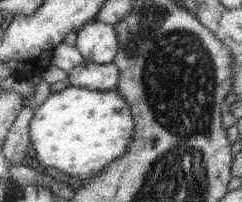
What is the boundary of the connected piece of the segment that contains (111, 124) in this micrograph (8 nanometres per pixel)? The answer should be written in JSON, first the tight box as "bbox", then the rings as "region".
{"bbox":[29,85,136,177],"region":[[[71,85],[62,92],[51,93],[46,102],[34,109],[29,132],[36,151],[32,161],[70,177],[94,177],[127,151],[136,132],[132,108],[123,97],[116,90],[99,92]]]}

